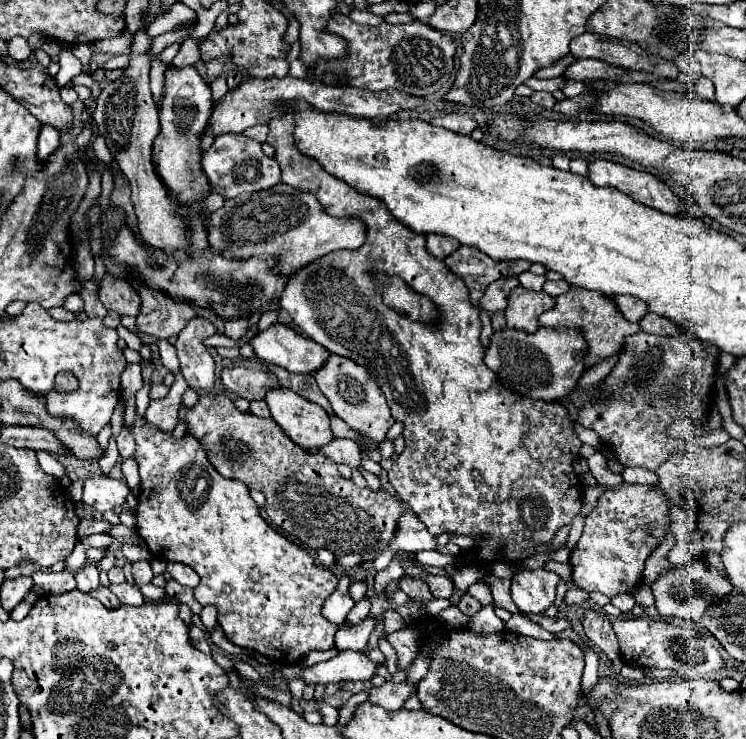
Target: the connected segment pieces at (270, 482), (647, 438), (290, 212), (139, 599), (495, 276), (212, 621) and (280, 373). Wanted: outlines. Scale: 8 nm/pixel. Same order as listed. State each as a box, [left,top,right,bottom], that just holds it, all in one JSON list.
[[179,392,405,568],[577,334,719,470],[209,182,365,274],[109,582,145,606],[445,246,513,306],[201,606,217,630],[265,364,331,412]]

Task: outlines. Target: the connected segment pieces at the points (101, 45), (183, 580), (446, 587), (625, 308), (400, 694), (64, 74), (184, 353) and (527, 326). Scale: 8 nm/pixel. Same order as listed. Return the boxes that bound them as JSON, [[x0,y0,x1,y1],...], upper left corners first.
[[91,30,133,54],[167,562,199,588],[415,574,453,598],[613,296,649,322],[369,682,417,710],[55,48,83,88],[175,318,215,390],[505,286,555,332]]

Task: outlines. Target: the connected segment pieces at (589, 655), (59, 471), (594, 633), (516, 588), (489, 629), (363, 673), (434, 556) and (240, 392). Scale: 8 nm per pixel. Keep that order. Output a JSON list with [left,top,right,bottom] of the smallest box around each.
[[581,648,597,696],[37,452,71,490],[583,610,619,660],[511,570,561,614],[467,606,505,634],[283,650,381,684],[415,550,455,566],[221,361,272,401]]

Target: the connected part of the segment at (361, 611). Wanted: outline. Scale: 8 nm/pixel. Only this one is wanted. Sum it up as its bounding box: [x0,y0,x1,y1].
[345,596,371,626]

